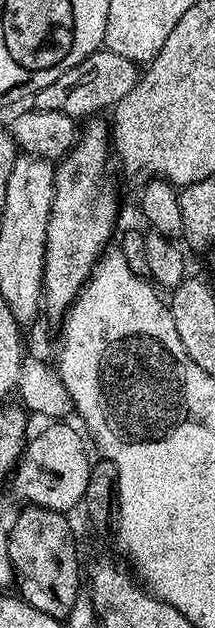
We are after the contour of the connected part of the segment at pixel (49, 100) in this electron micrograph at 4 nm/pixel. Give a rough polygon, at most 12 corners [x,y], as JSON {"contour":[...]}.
{"contour":[[108,49],[36,92],[36,110],[78,121],[112,109],[139,78]]}

